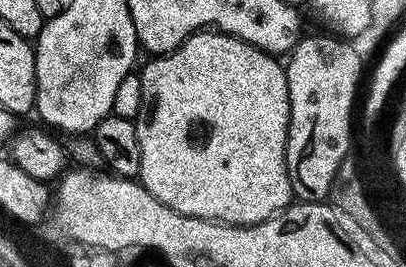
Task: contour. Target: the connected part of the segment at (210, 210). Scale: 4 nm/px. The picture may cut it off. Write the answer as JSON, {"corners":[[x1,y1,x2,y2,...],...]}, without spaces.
{"corners":[[199,31,191,33,178,48,170,53,154,55,140,70,142,79,142,111,137,118,140,143,140,183,160,203,189,217,203,217,206,221,221,221,224,225,255,225,282,212,292,201,290,172,286,169,286,128,290,126,290,100,283,62,277,56,265,53,255,45,229,33]]}

